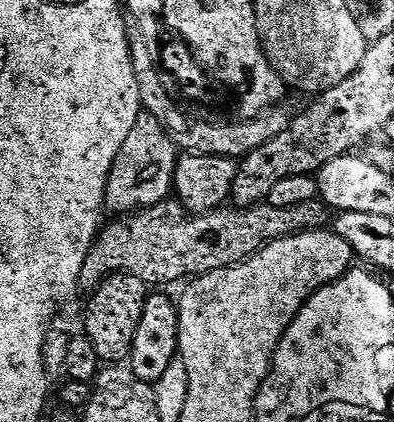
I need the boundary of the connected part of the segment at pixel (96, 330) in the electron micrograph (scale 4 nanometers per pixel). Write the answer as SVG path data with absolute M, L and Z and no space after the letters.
M128 274L111 275L90 295L85 333L89 340L93 340L93 348L97 348L100 363L119 364L131 357L134 336L141 324L148 295L147 283Z

